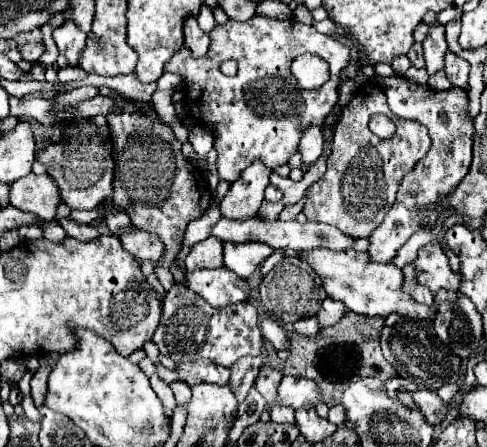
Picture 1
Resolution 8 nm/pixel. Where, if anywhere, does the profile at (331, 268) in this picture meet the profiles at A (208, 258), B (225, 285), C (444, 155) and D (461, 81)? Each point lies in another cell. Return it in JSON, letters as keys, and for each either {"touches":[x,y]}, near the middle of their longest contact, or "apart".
{"A":"apart","B":"apart","C":{"touches":[375,261]},"D":"apart"}

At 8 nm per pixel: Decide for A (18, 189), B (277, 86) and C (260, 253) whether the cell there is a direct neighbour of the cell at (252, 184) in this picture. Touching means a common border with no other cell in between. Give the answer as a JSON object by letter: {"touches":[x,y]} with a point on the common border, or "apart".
{"A":"apart","B":{"touches":[249,165]},"C":"apart"}

